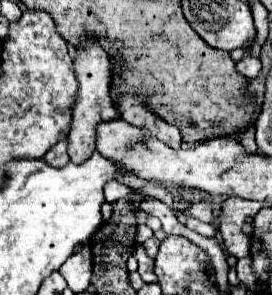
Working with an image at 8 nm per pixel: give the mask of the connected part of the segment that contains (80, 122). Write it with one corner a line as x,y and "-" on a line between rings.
82,39
80,45
72,51
74,71
80,83
78,99
72,109
72,127
68,133
68,155
72,163
84,163
96,151
96,125
118,117
118,111
110,99
110,59
104,49
94,39

